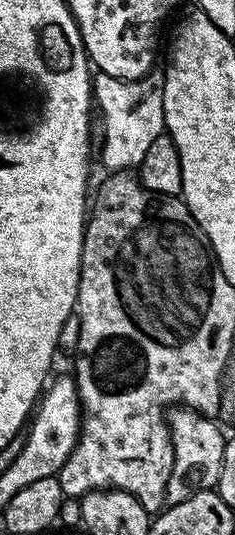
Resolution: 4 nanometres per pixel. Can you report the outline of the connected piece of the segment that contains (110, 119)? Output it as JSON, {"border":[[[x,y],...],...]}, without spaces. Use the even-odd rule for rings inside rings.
{"border":[[[95,72],[91,80],[91,92],[95,106],[104,112],[104,147],[102,163],[106,171],[133,170],[142,163],[145,153],[156,137],[165,132],[166,122],[162,105],[162,88],[154,86],[151,91],[149,80],[125,81],[110,78]]]}

